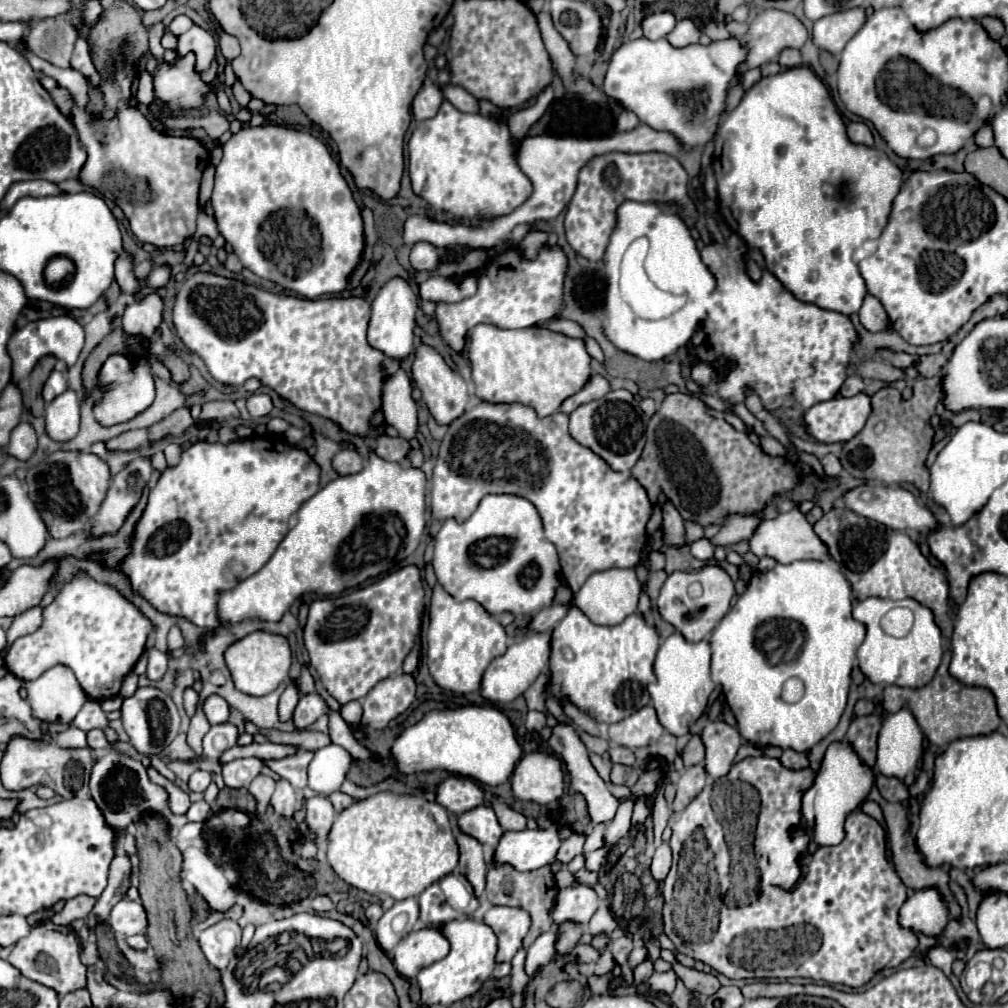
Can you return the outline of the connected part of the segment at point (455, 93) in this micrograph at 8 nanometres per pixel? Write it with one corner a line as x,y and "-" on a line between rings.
447,84
447,86
443,86
443,94
445,94
445,98
447,98
455,108
459,108
461,112
479,114
479,102
477,102
469,92
465,92
463,88

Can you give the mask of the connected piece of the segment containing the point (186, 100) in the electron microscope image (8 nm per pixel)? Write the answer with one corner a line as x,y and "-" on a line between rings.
195,54
177,56
173,64
161,60
157,62
153,76
153,94
159,104
173,112
183,114
185,110
199,108
207,94
215,92
221,86
221,78
217,76
213,84
203,82
203,74
195,70

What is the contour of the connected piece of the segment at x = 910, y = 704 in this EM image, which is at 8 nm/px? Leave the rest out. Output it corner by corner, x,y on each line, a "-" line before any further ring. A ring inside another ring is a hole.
945,652
941,666
935,678
923,688
901,688
901,686
885,686
883,692
883,708
887,712
897,712
899,708
907,708
917,718
921,730
927,740
939,748
945,748
951,740
967,738
967,736
985,736
987,732
995,732
1001,724
1001,718
995,708
995,696
987,688
965,686
947,672
949,652

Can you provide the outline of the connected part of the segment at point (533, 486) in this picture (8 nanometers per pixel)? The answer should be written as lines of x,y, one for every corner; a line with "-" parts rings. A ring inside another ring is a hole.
477,402
449,424
441,442
431,480
431,510
437,520
455,518
463,522
475,512
485,494
517,494
527,498
543,520
545,538
553,542
559,552
563,580
577,592
593,572
637,566
639,554
647,542
645,524
653,508
645,488
639,486
631,472
613,472
605,460
569,436
567,420
569,416
563,412
537,418
535,410
523,404

